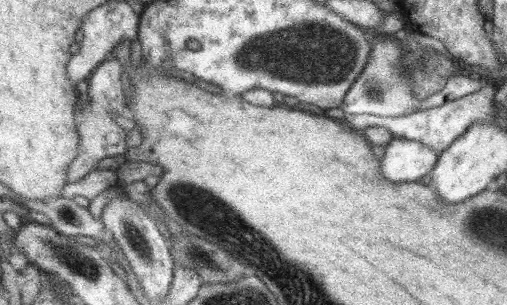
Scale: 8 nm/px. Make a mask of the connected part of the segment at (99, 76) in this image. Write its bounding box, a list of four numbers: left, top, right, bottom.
[67,53,128,183]

